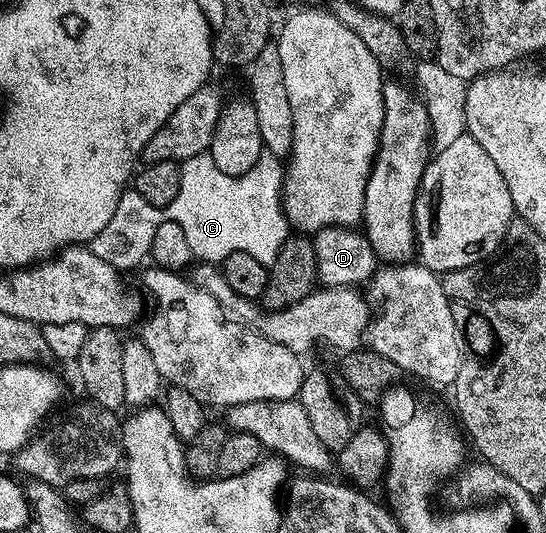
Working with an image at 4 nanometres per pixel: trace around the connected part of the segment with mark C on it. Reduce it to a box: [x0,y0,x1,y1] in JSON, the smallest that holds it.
[164,151,290,266]

